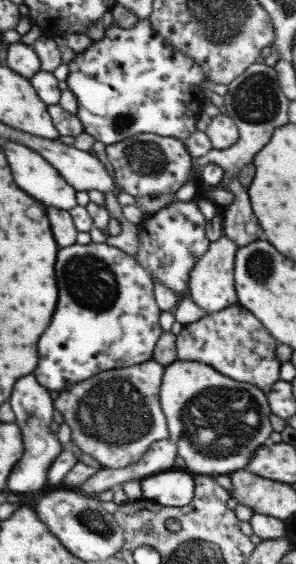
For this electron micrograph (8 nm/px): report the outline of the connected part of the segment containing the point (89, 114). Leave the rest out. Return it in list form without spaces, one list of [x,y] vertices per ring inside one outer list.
[[[139,18],[130,29],[121,28],[114,23],[105,30],[103,39],[95,40],[86,50],[75,53],[68,64],[66,83],[76,97],[76,115],[82,120],[84,131],[106,146],[137,134],[186,140],[198,130],[196,123],[206,100],[201,88],[203,71],[193,62],[193,58],[186,56],[159,35],[148,19]]]

